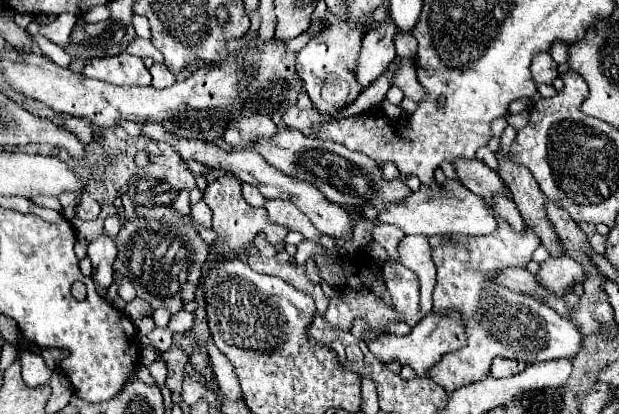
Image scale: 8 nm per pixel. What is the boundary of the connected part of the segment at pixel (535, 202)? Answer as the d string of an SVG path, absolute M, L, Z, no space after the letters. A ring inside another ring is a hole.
M505 127L503 135L501 135L499 151L497 151L497 155L501 155L501 157L497 157L497 159L499 159L499 169L497 169L497 173L499 173L499 177L505 181L505 185L509 187L509 191L513 193L513 201L515 201L517 209L521 211L521 215L523 215L527 227L531 227L531 229L539 235L541 243L551 251L553 257L559 257L559 255L563 255L563 249L561 249L559 243L557 243L557 233L553 231L551 221L545 217L545 209L543 209L545 195L543 195L543 191L539 189L539 185L537 185L537 181L533 179L533 175L529 173L529 169L525 169L525 167L521 167L519 163L515 163L515 161L511 159L511 155L509 155L509 149L511 149L515 137L517 137L517 129L515 129L515 127Z

